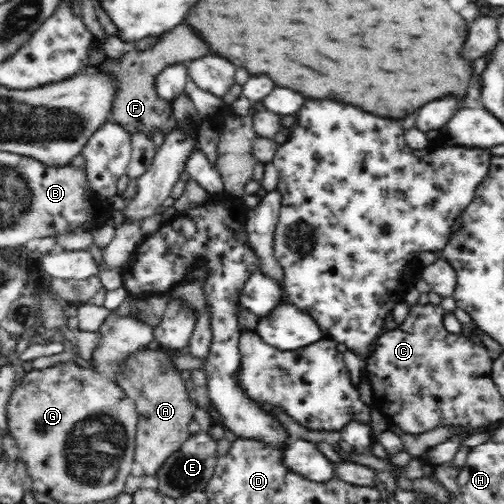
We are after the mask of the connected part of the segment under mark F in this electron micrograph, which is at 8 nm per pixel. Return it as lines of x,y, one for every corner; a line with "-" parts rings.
176,26
172,30
160,36
158,42
148,50
127,51
126,56
120,62
110,62
108,72
113,80
118,80
118,96
113,98
112,120
118,122
130,134
144,132
150,134
154,128
162,130
164,134
170,133
177,121
172,113
171,103
167,99
160,98
155,89
157,76
160,71
173,64
187,64
193,59
202,58
208,54
208,46
200,42
198,34
192,34
190,26

